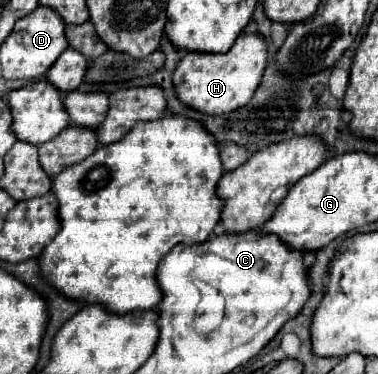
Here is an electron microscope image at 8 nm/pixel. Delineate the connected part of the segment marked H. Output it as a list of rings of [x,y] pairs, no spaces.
[[[242,33],[236,41],[234,47],[226,55],[194,55],[186,53],[180,63],[176,65],[172,73],[174,89],[178,99],[196,111],[202,111],[206,115],[224,115],[230,111],[236,111],[244,107],[266,69],[266,43],[258,33],[246,35]]]

